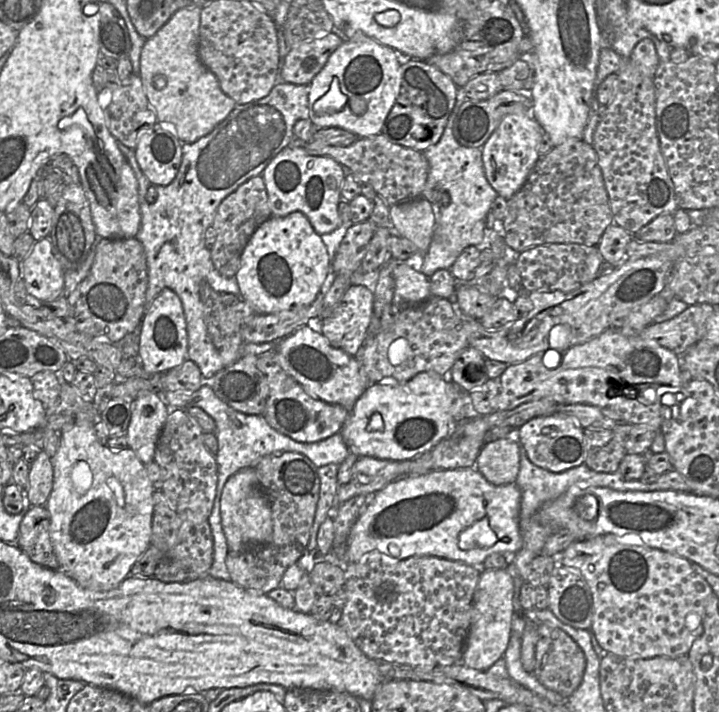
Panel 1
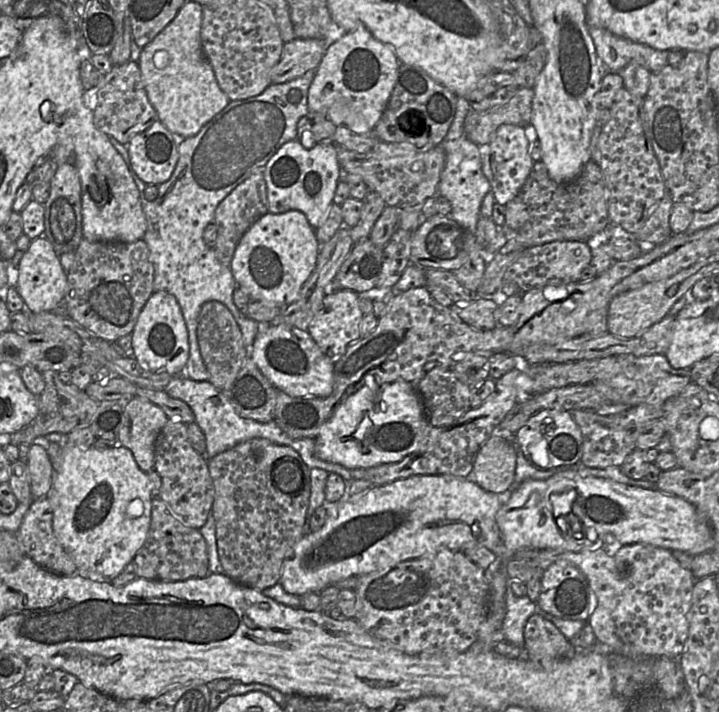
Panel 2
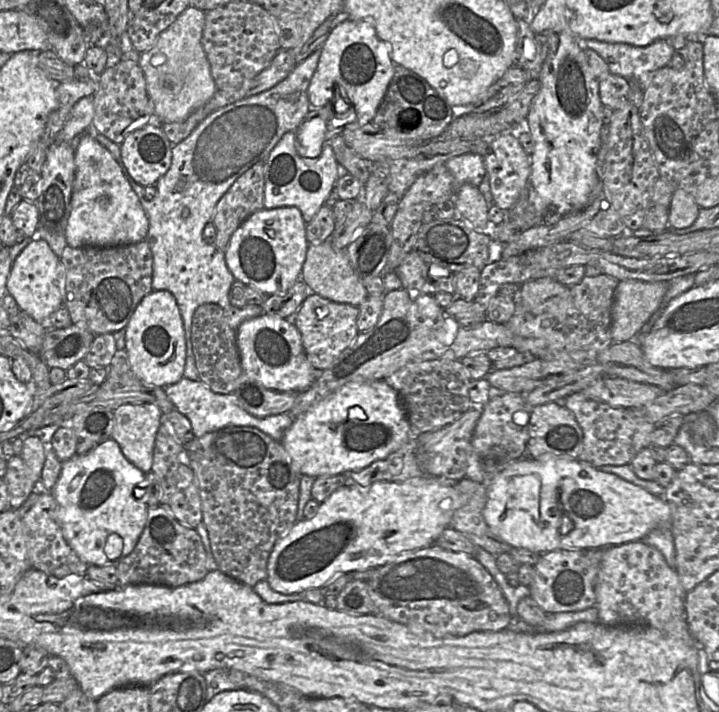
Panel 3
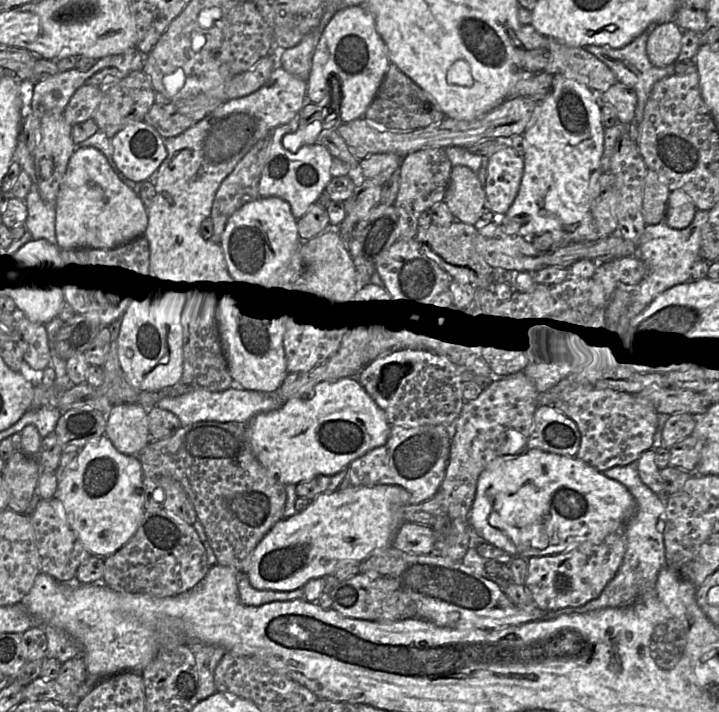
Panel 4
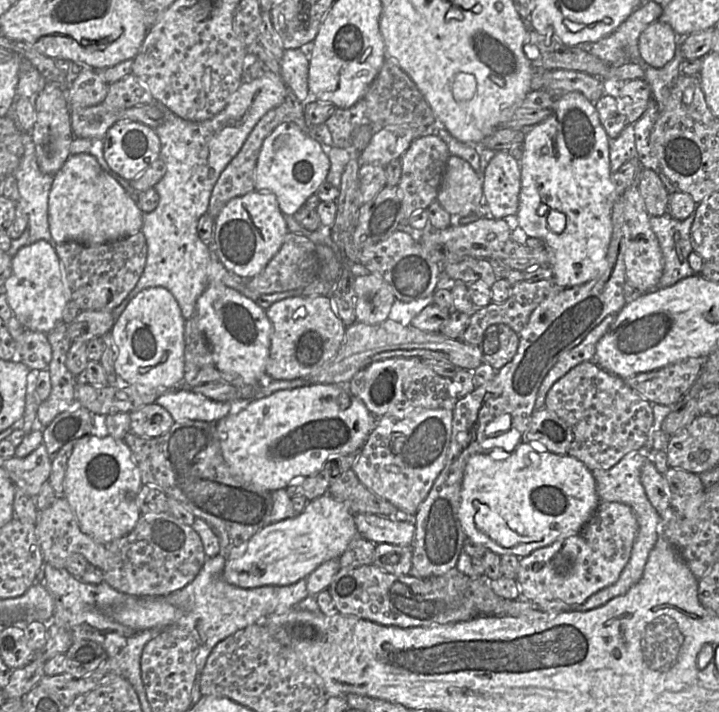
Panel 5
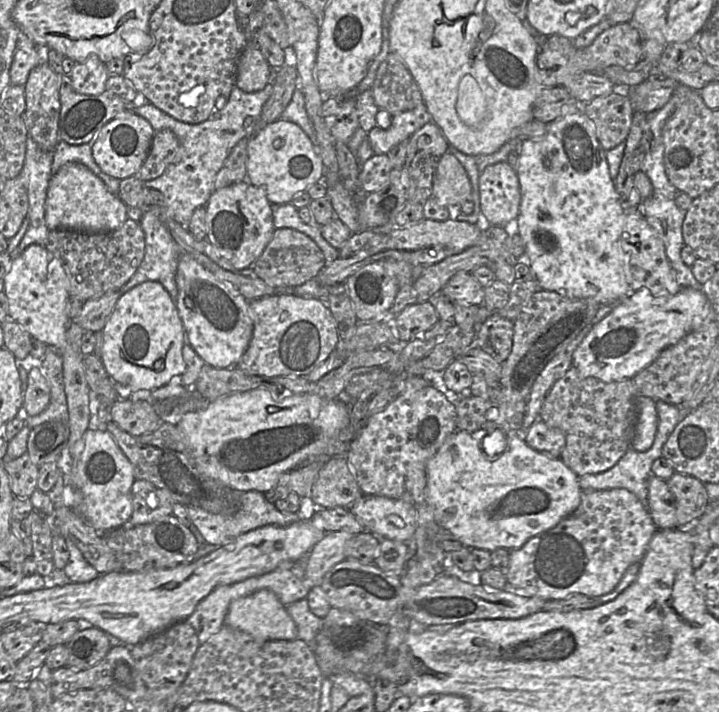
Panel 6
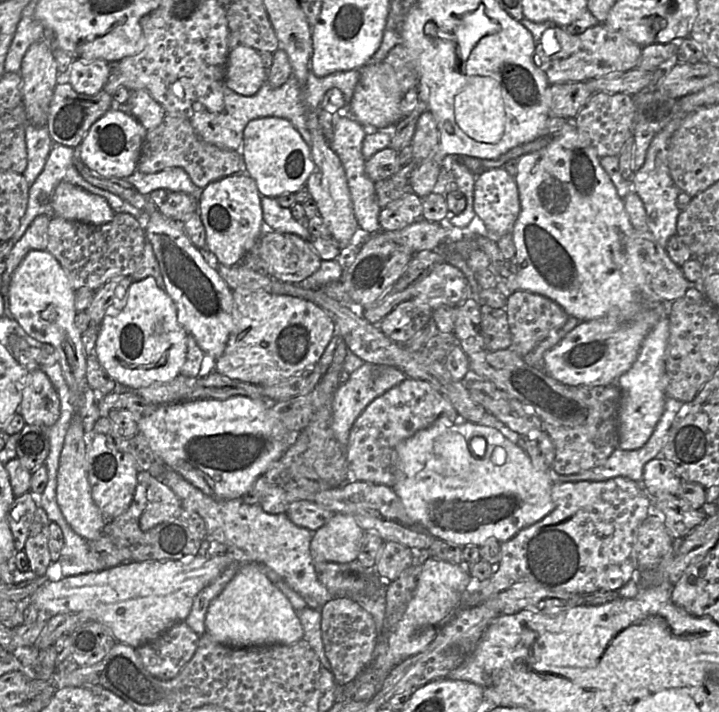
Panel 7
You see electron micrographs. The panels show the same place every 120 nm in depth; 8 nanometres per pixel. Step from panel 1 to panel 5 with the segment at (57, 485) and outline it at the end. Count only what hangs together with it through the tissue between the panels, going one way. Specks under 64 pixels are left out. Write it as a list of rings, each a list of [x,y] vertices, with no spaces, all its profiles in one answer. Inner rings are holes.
[[[111,435],[81,438],[68,456],[62,496],[71,507],[83,533],[95,542],[108,543],[129,534],[141,513],[137,494],[142,486],[139,468],[123,440]]]

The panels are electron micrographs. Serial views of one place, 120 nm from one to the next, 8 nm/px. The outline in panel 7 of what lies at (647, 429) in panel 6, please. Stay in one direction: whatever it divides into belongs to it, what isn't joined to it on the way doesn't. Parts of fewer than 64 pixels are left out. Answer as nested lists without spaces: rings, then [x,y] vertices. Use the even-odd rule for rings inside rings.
[[[661,317],[643,340],[632,367],[616,381],[621,390],[618,409],[619,448],[634,450],[642,447],[651,437],[664,412],[667,386],[665,353],[669,336],[669,317]]]

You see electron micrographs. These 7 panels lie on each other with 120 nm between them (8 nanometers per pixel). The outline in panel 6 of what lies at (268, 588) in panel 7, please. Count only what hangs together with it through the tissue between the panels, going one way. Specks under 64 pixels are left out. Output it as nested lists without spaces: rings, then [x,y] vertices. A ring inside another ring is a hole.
[[[268,589],[232,601],[225,625],[259,640],[294,640],[298,630],[278,597]]]

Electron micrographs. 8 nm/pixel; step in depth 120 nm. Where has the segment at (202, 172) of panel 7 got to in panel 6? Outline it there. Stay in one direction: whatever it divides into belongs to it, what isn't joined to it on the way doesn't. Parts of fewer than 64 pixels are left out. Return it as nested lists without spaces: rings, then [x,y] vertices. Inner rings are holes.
[[[169,130],[155,132],[148,156],[135,175],[142,182],[154,180],[164,174],[175,160],[180,143]]]

